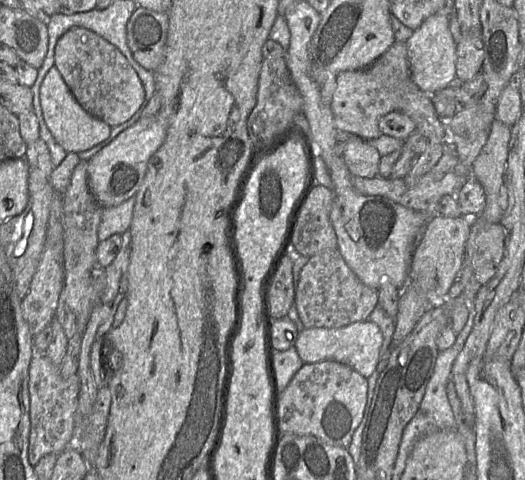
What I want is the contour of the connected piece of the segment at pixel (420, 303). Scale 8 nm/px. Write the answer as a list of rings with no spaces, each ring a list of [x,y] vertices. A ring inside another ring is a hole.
[[[433,216],[425,225],[422,237],[413,251],[409,270],[410,285],[402,291],[395,317],[392,351],[412,332],[426,311],[446,301],[448,290],[455,283],[464,261],[465,243],[471,229],[472,218]]]

